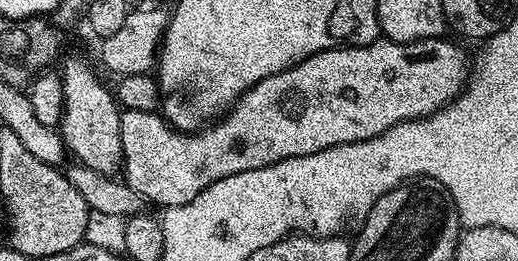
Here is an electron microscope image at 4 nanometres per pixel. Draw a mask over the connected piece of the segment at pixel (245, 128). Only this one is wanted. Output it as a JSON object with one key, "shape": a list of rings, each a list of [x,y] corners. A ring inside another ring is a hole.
{"shape":[[[447,37],[427,38],[417,42],[390,42],[387,40],[377,40],[366,44],[365,46],[337,46],[328,50],[318,52],[306,60],[302,60],[298,65],[286,68],[274,76],[266,76],[260,82],[255,82],[248,91],[239,100],[234,103],[232,109],[223,115],[219,120],[213,121],[204,127],[203,130],[195,132],[185,132],[183,130],[173,130],[159,113],[150,111],[132,111],[125,109],[120,115],[120,135],[122,136],[122,152],[124,160],[122,163],[122,178],[128,183],[134,192],[138,192],[144,197],[145,203],[152,202],[159,208],[169,206],[181,206],[190,204],[202,188],[214,184],[214,180],[222,180],[226,176],[234,176],[238,172],[246,172],[254,168],[266,168],[283,158],[293,158],[294,156],[310,156],[322,152],[331,146],[338,144],[350,144],[351,142],[361,142],[370,140],[390,128],[394,128],[400,122],[409,122],[415,118],[427,118],[428,115],[447,106],[458,97],[461,90],[464,89],[470,73],[470,58],[464,55],[464,50],[456,42],[447,42]]]}

